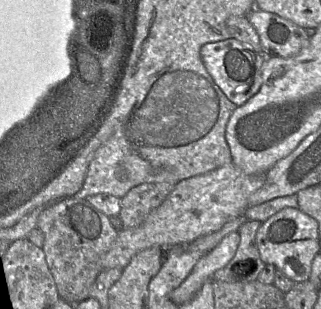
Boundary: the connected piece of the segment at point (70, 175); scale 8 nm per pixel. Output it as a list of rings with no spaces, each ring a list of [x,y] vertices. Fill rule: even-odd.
[[[87,145],[60,175],[33,199],[21,206],[19,213],[24,213],[24,217],[26,217],[36,208],[45,208],[56,201],[75,196],[83,187],[93,156],[94,151],[89,153]]]

